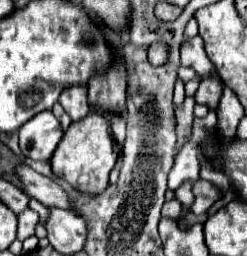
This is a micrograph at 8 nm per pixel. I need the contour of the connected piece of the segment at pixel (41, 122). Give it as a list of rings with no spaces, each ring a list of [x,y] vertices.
[[[52,112],[36,114],[26,126],[20,130],[20,148],[26,158],[32,160],[50,160],[60,138],[62,138],[60,122]]]

